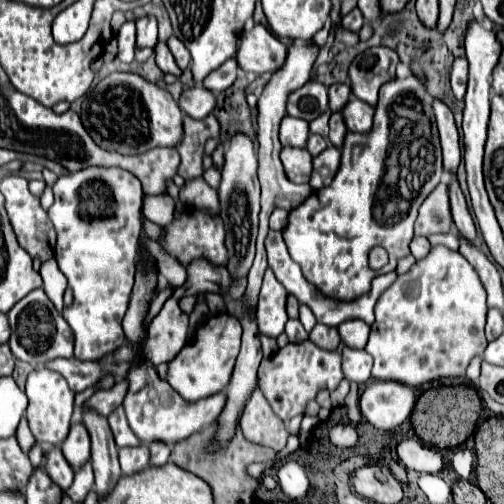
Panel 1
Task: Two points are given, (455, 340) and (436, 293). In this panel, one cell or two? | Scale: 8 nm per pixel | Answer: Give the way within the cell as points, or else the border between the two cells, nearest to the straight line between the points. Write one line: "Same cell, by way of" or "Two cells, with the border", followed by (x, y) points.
Same cell, by way of (437, 318)

